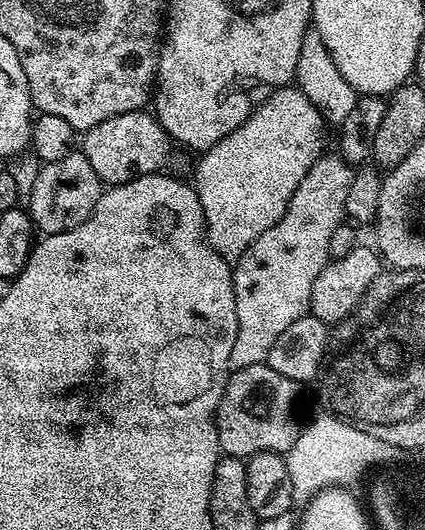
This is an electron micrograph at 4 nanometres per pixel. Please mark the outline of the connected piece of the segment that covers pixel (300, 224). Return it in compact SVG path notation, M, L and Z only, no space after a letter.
M326 151L321 154L319 159L315 159L315 163L311 167L311 171L307 171L307 175L303 175L303 183L299 183L299 187L295 191L295 195L291 197L291 203L287 207L287 211L283 215L283 219L279 219L279 223L275 223L275 227L271 227L267 231L263 231L263 235L259 235L259 239L255 239L255 243L251 243L247 247L247 251L243 251L243 255L232 266L233 286L235 287L235 315L237 316L237 334L235 335L235 347L231 347L231 359L229 360L230 370L236 371L243 367L251 367L252 365L260 365L268 359L268 352L274 346L276 339L287 327L291 326L300 317L309 313L309 300L311 299L311 287L315 287L315 279L319 279L319 271L323 271L323 267L328 265L331 258L329 256L329 244L331 243L331 235L335 235L335 231L346 220L345 204L347 203L347 187L351 187L351 179L355 172L354 166L348 161L344 161L336 152Z

